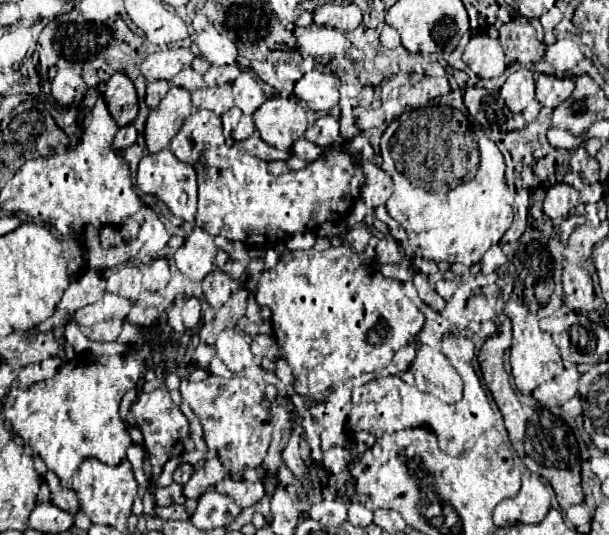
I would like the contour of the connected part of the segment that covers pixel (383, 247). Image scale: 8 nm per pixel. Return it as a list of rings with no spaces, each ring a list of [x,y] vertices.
[[[390,236],[380,238],[378,244],[374,246],[374,250],[376,250],[376,256],[378,256],[378,260],[380,260],[382,264],[386,264],[386,262],[400,262],[400,260],[402,260],[400,246],[398,246],[398,242],[396,242],[394,238],[390,238]]]

